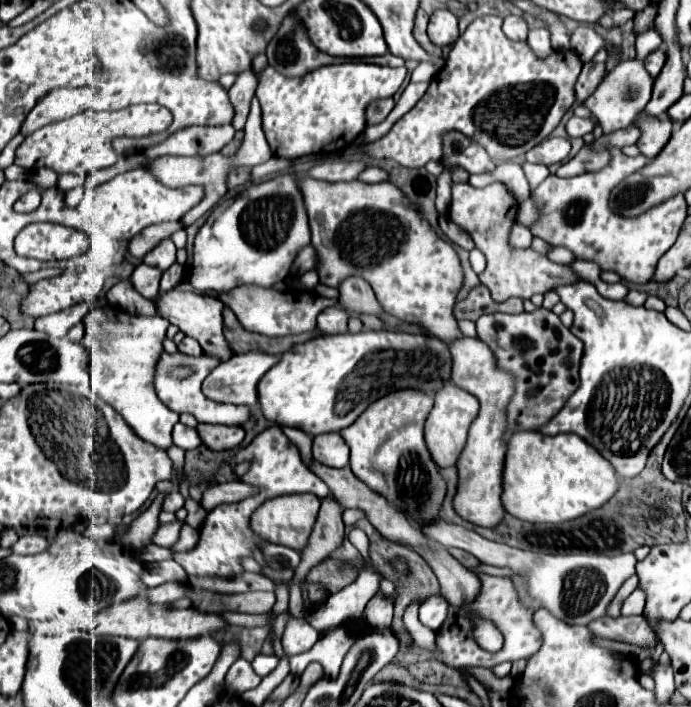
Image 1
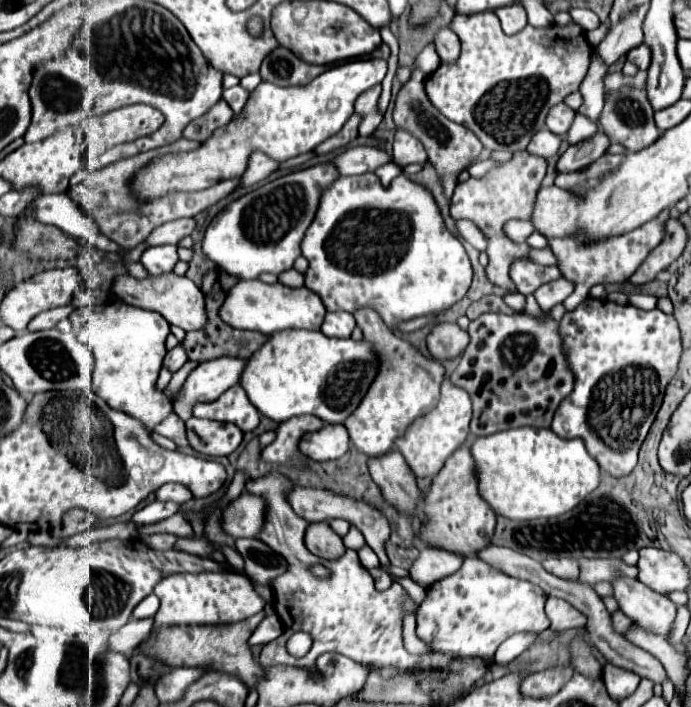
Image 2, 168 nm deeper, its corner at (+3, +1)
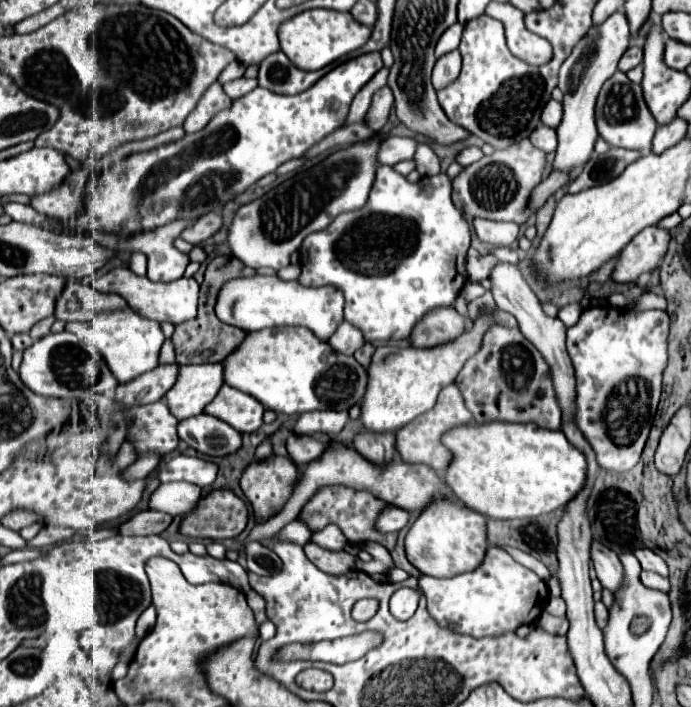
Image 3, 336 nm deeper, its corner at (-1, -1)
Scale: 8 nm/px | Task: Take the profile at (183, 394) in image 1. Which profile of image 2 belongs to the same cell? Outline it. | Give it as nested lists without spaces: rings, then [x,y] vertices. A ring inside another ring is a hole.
[[[239,384],[228,389],[216,401],[198,403],[194,407],[194,417],[234,423],[242,431],[254,431],[260,423],[258,409],[248,401],[246,392]]]

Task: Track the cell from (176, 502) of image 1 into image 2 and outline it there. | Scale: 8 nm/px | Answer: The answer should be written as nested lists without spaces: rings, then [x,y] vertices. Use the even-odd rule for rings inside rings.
[[[154,501],[150,505],[146,505],[144,509],[136,511],[132,515],[132,521],[136,525],[150,525],[150,523],[158,523],[158,521],[164,521],[168,517],[172,517],[174,513],[178,513],[180,505],[176,503],[160,503],[160,501]]]

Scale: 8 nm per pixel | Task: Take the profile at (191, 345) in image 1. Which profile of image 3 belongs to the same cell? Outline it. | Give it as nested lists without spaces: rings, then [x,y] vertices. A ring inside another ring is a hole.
[[[178,363],[158,365],[154,371],[148,371],[146,375],[140,375],[130,383],[120,385],[116,389],[116,401],[128,409],[160,401],[172,387],[174,379],[178,379]]]

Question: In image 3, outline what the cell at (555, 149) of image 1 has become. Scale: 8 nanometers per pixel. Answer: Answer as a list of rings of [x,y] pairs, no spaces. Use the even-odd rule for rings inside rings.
[[[540,125],[534,135],[530,135],[530,141],[534,143],[534,147],[546,151],[546,153],[554,153],[556,147],[558,147],[558,139],[556,139],[556,131],[546,127],[546,125]]]

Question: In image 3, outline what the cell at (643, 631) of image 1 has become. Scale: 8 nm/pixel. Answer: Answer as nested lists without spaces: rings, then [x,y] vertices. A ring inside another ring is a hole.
[[[552,597],[552,599],[548,599],[546,611],[548,611],[550,615],[556,615],[556,617],[566,617],[566,603],[564,603],[564,599],[562,599],[562,597]]]

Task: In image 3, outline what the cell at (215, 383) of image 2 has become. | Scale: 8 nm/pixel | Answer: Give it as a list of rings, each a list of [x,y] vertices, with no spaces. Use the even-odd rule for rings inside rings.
[[[182,365],[178,381],[166,393],[166,403],[176,419],[188,419],[204,411],[204,407],[218,395],[224,385],[224,365]]]

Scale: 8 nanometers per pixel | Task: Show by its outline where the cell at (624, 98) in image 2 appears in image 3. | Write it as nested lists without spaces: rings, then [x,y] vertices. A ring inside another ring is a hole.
[[[616,71],[604,85],[598,95],[596,103],[596,123],[598,123],[598,133],[604,137],[612,147],[622,147],[622,149],[634,149],[640,153],[650,153],[652,151],[652,137],[658,127],[654,121],[654,115],[650,113],[642,87],[638,83],[632,83],[626,73]]]

